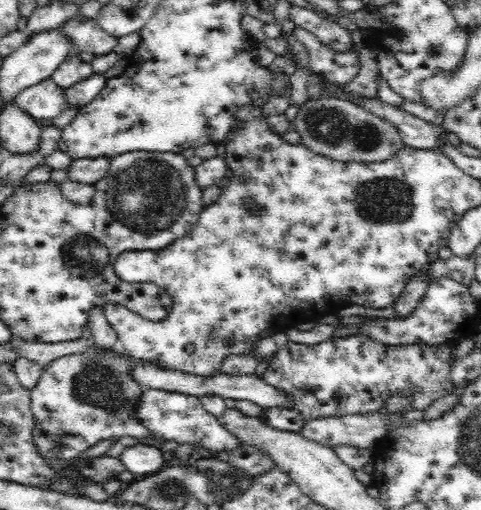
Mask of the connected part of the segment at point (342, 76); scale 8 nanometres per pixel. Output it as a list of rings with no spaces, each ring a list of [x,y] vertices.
[[[299,26],[294,27],[294,34],[309,52],[311,70],[318,76],[335,84],[351,84],[360,71],[359,56],[351,50],[335,50],[323,44],[315,33]]]

